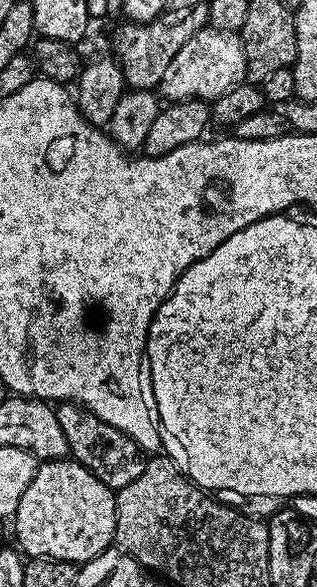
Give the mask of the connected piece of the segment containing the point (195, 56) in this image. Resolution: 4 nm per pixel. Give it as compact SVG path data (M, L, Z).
M206 28L191 36L191 40L179 48L175 60L171 60L167 72L163 72L159 94L166 103L192 98L212 100L242 85L246 81L246 72L247 56L240 33Z

